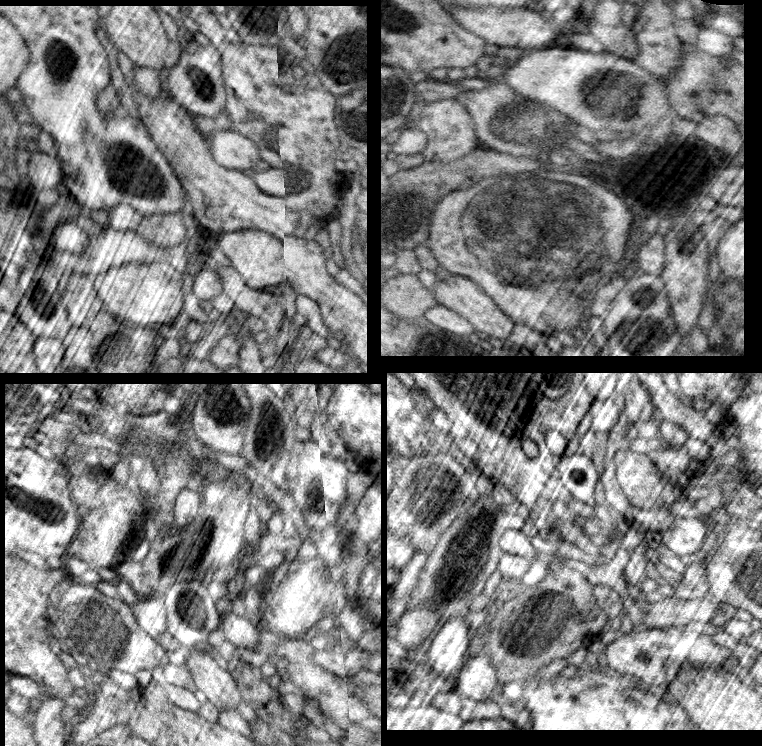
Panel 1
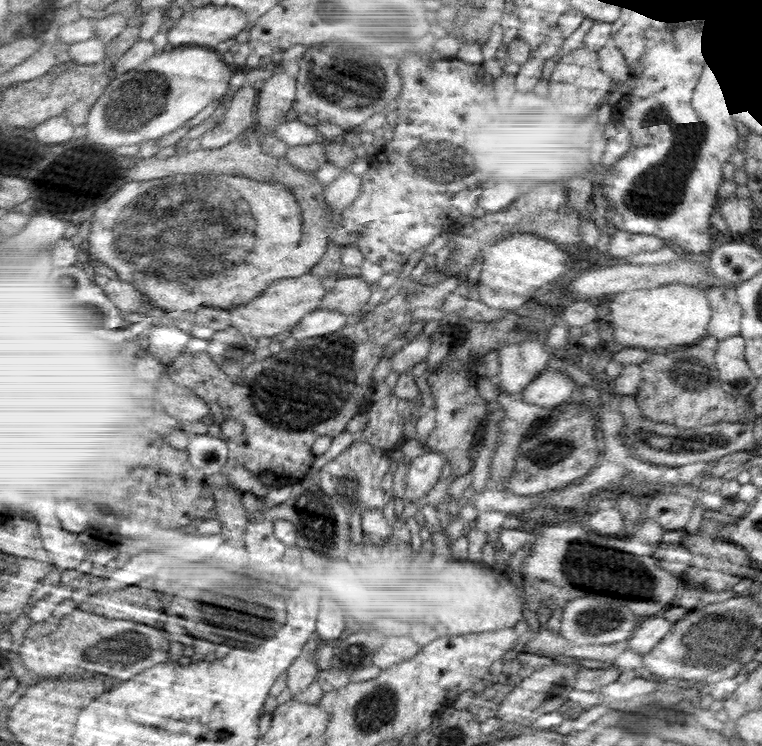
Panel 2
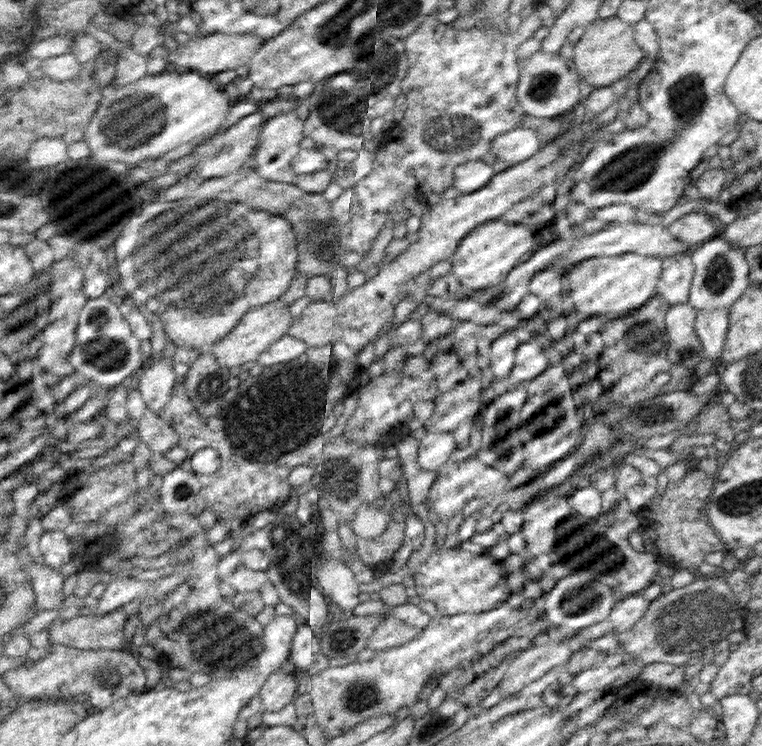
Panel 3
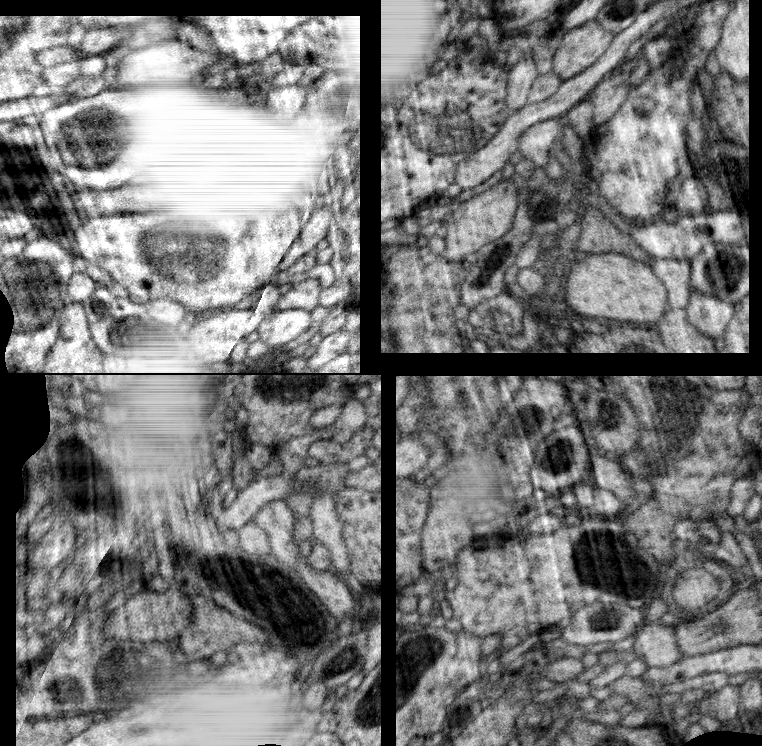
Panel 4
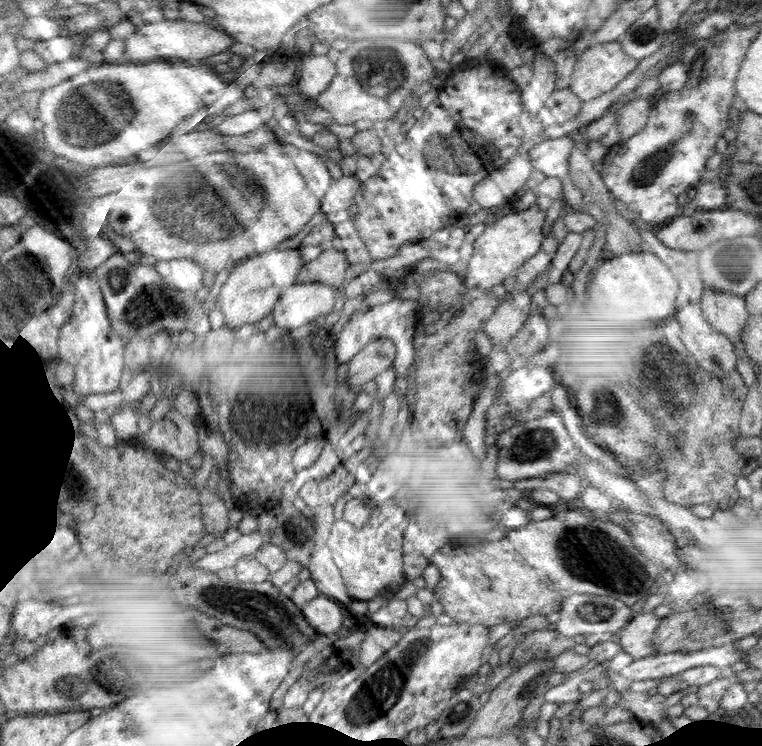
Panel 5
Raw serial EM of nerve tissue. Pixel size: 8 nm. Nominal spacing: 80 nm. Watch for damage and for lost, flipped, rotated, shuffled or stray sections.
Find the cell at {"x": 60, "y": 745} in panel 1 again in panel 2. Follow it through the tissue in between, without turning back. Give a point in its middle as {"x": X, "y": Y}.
{"x": 753, "y": 727}

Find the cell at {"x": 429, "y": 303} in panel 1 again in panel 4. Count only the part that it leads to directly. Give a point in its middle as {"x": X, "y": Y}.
{"x": 306, "y": 294}

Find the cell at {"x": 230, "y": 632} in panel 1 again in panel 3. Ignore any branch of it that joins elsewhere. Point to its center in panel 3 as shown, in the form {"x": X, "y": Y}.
{"x": 341, "y": 696}

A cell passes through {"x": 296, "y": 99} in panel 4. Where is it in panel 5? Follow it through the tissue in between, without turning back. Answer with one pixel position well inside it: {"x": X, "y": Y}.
{"x": 318, "y": 71}

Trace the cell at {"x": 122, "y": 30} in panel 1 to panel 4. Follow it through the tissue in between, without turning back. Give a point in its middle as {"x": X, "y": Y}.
{"x": 579, "y": 49}

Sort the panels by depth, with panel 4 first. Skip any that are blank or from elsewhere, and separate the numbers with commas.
4, 5, 2, 3, 1

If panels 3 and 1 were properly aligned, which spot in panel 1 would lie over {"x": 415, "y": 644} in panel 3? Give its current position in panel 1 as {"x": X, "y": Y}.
{"x": 329, "y": 673}

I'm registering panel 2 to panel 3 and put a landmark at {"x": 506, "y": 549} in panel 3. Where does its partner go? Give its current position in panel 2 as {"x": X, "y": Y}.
{"x": 509, "y": 569}

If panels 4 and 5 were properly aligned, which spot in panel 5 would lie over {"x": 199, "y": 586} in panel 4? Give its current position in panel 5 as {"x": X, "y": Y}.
{"x": 186, "y": 605}

